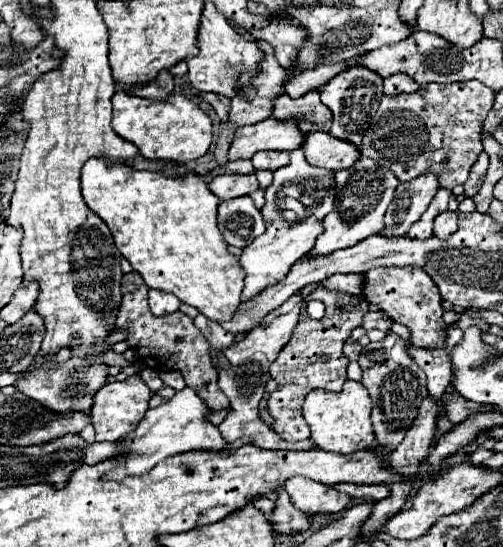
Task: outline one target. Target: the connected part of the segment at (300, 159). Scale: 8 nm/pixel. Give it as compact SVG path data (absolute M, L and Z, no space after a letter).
M294 149L290 151L290 163L274 171L274 181L264 189L264 197L266 203L260 213L266 231L244 247L238 257L238 265L246 273L242 303L284 281L290 267L314 247L318 233L322 233L322 219L334 205L334 173L330 169L308 165L304 151Z

